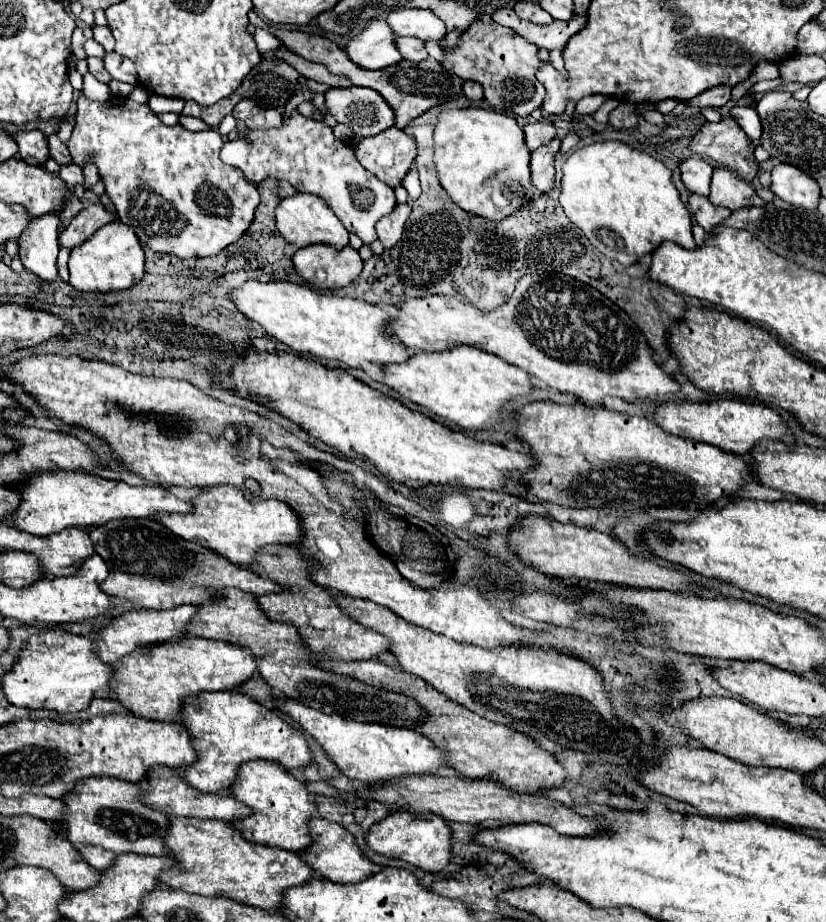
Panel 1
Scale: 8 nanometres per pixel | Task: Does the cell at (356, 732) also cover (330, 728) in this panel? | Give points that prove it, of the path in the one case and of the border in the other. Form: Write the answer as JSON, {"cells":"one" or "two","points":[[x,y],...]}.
{"cells":"one","points":[[343,733]]}

